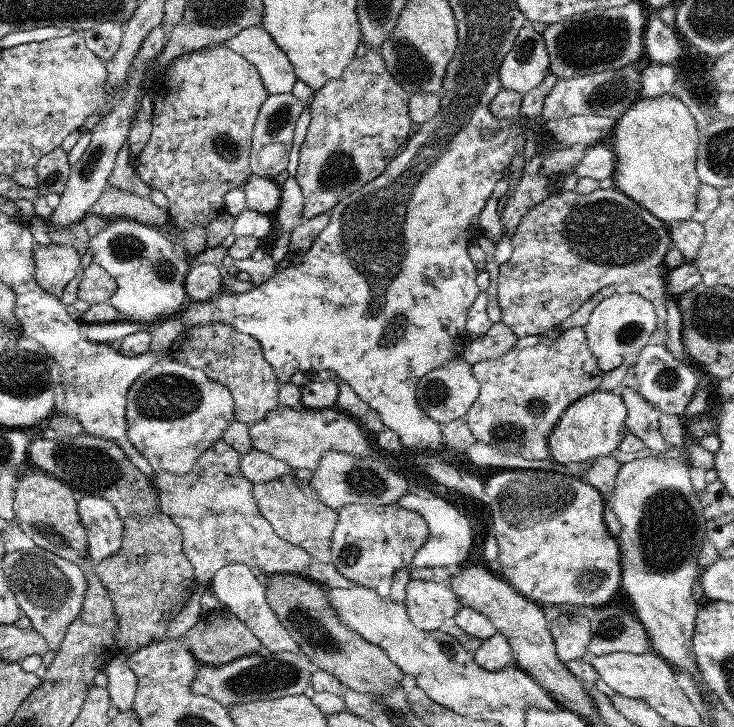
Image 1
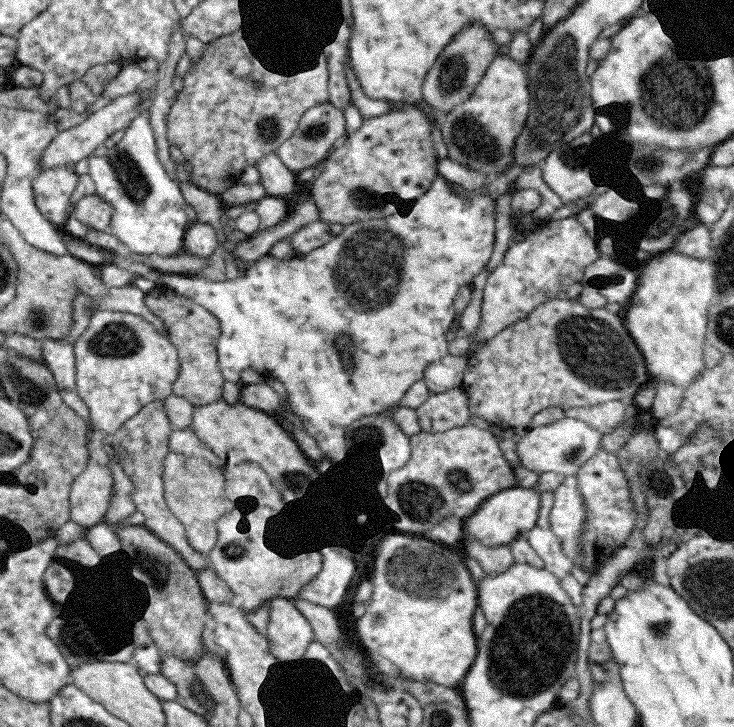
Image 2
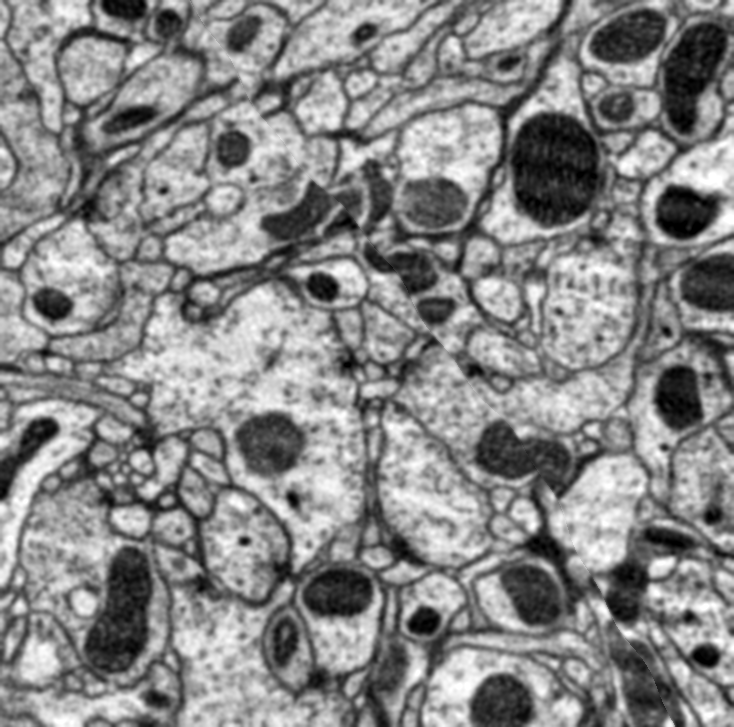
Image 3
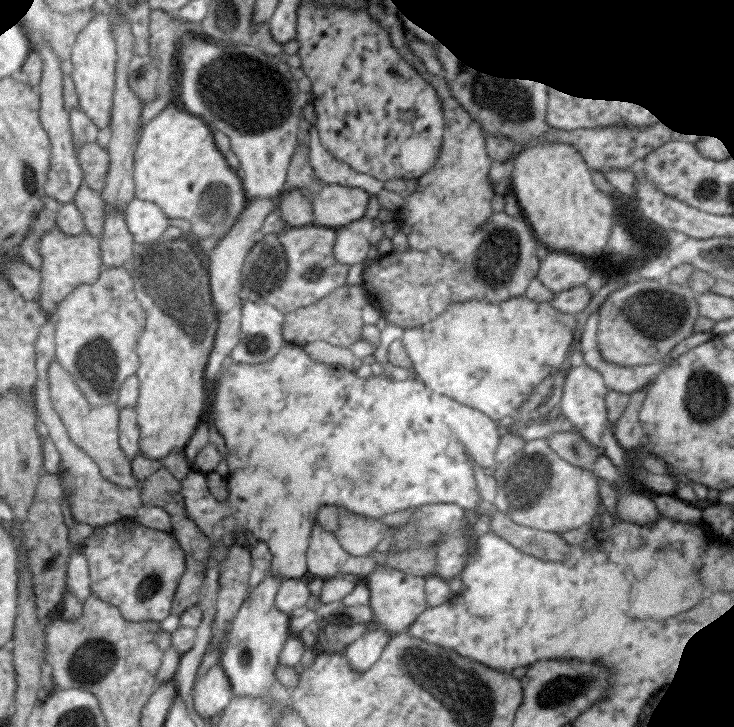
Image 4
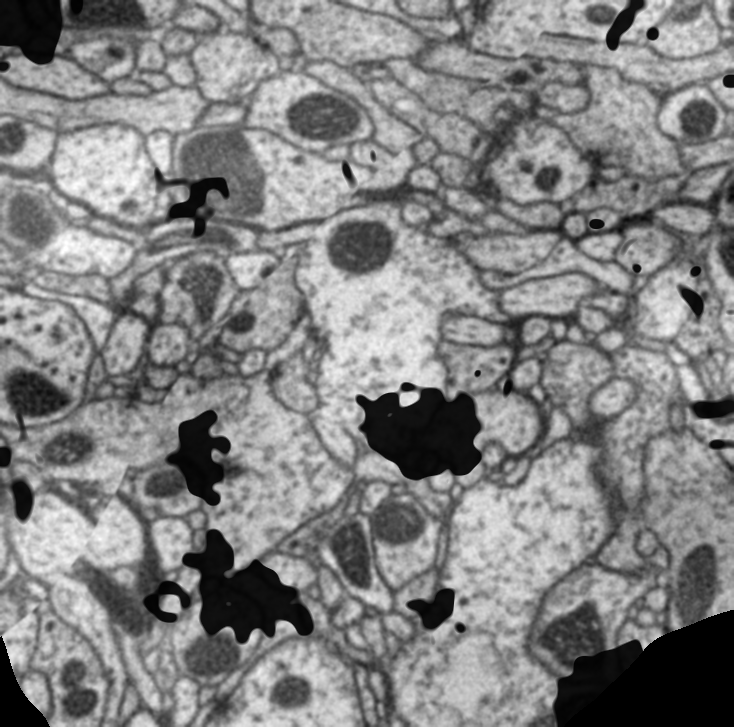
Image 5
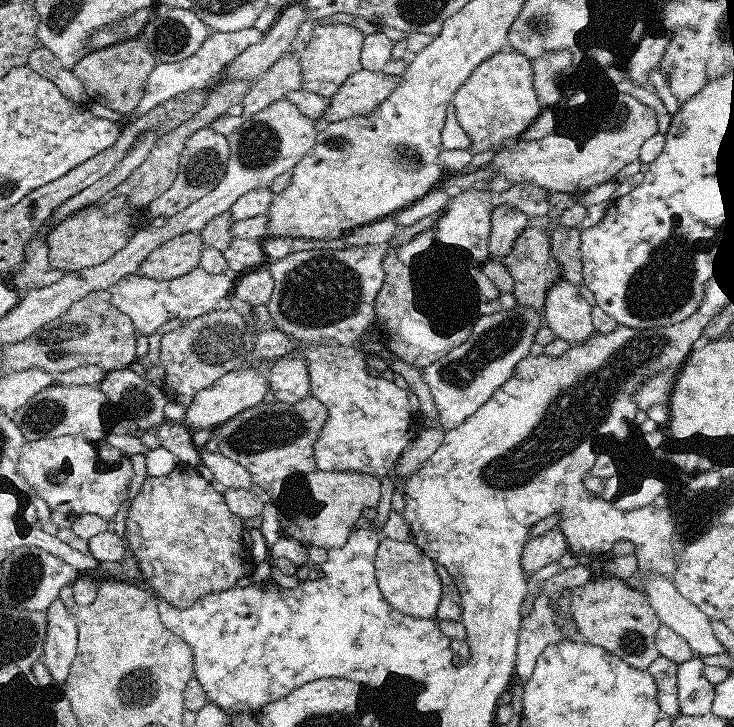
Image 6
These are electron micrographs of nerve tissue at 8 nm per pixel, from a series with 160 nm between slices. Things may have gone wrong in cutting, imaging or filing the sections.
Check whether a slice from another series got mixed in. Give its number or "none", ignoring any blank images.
none

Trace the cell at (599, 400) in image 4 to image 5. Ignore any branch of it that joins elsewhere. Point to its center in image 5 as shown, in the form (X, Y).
(286, 571)

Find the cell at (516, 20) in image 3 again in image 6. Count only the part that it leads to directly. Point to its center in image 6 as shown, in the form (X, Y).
(362, 168)

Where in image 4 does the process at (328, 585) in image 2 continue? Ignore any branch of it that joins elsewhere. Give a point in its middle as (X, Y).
(145, 223)

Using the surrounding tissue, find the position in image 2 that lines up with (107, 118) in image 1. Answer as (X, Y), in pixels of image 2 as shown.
(161, 57)

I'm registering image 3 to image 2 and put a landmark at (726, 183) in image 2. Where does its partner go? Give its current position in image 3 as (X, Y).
(575, 647)

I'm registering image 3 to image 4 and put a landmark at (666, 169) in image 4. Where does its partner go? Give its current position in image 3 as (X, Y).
(698, 575)

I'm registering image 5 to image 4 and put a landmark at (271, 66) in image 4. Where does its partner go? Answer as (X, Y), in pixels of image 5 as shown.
(1, 244)

